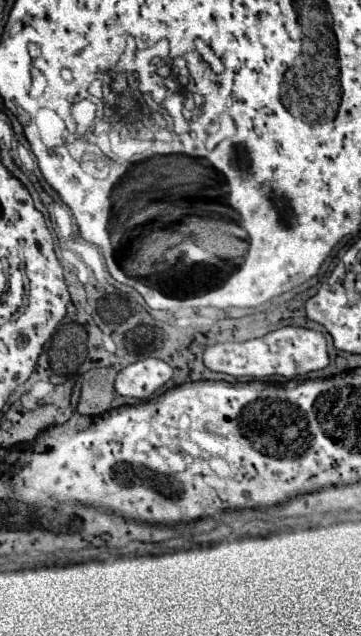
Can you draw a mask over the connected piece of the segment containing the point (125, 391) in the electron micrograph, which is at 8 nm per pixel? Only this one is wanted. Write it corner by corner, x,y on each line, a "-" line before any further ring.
143,359
127,365
115,379
115,391
119,395
147,399
173,375
173,369
161,359

